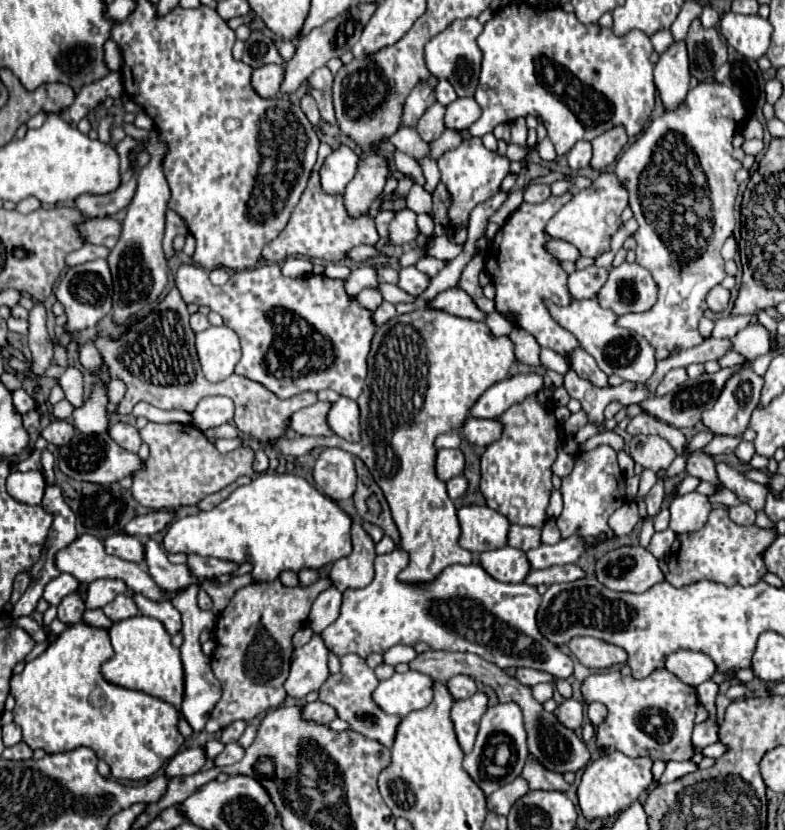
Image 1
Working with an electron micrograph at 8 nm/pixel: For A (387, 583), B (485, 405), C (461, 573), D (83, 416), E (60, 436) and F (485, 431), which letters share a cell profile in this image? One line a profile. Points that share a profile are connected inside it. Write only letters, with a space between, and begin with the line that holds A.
A C
B
D
E
F

